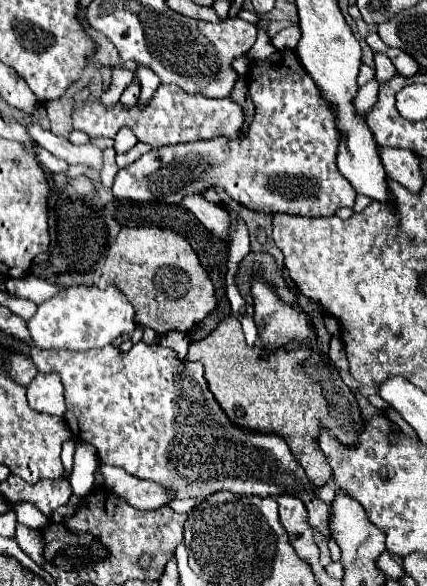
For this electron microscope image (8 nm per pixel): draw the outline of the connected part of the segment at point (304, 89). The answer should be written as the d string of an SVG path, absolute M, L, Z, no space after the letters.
M275 51L269 59L251 63L249 97L255 105L255 115L243 139L217 137L151 149L133 165L119 169L112 193L117 199L141 203L181 203L189 195L221 187L233 201L267 215L335 215L339 207L351 207L357 193L337 169L337 127L331 119L331 109L317 93L313 79L297 63L295 51Z

